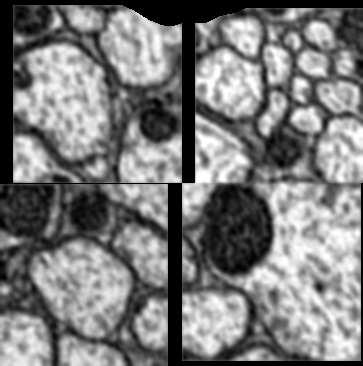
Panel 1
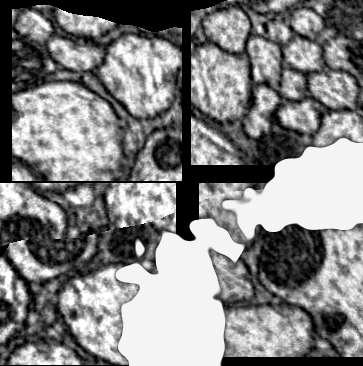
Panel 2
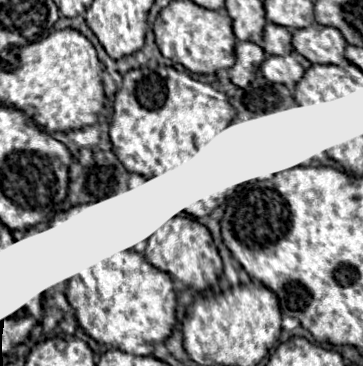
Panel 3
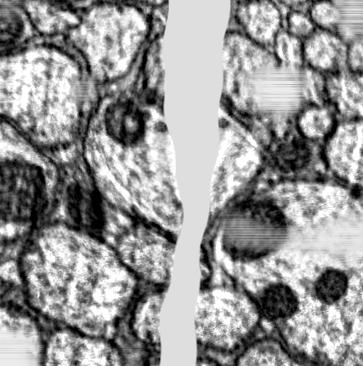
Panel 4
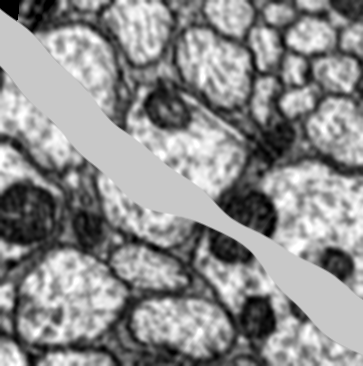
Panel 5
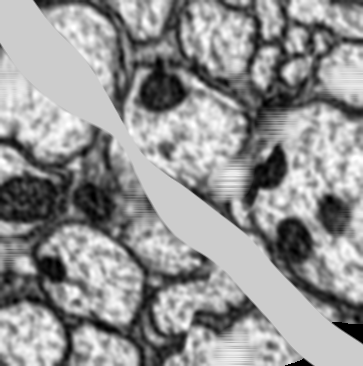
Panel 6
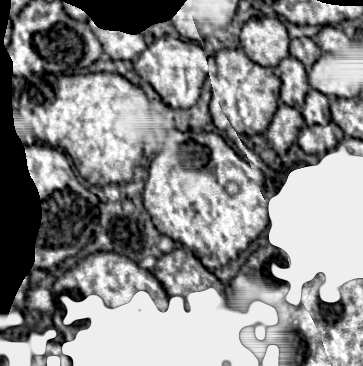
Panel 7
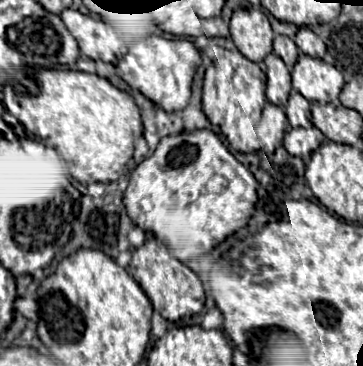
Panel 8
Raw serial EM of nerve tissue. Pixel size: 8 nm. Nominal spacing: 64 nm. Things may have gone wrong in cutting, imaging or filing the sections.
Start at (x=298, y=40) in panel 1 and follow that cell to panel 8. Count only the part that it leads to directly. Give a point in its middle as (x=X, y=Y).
(x=285, y=48)

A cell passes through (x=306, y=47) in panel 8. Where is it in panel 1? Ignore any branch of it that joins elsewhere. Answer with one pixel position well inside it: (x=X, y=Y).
(x=320, y=35)

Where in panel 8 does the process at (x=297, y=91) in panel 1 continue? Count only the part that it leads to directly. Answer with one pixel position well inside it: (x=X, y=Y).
(x=299, y=109)

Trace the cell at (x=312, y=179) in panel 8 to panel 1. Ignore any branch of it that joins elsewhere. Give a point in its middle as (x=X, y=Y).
(x=353, y=152)

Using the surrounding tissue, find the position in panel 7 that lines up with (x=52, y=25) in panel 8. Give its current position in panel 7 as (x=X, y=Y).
(x=77, y=30)

